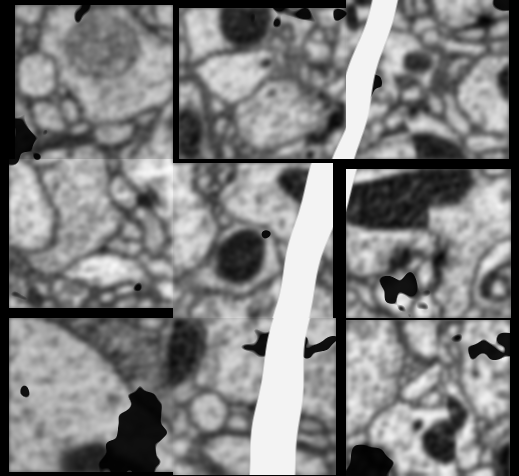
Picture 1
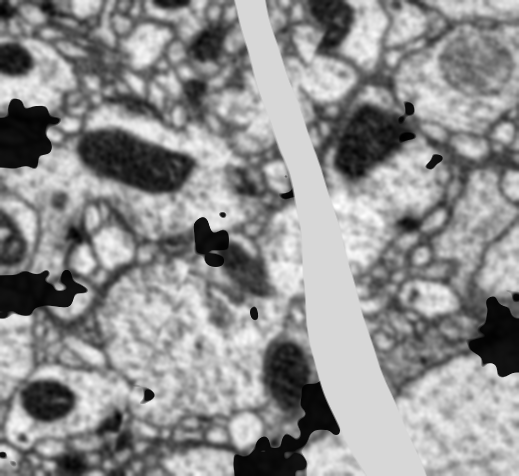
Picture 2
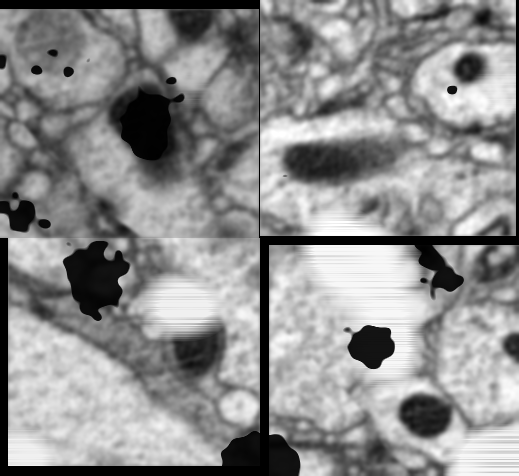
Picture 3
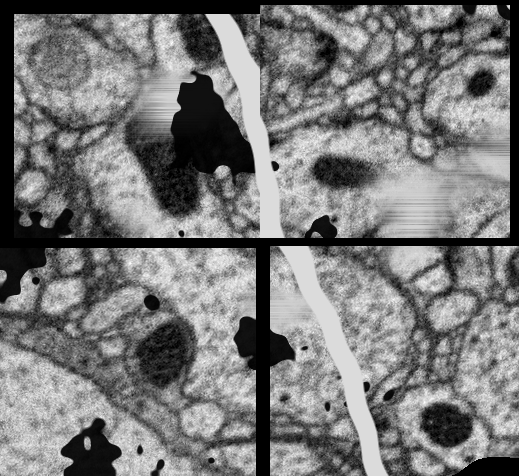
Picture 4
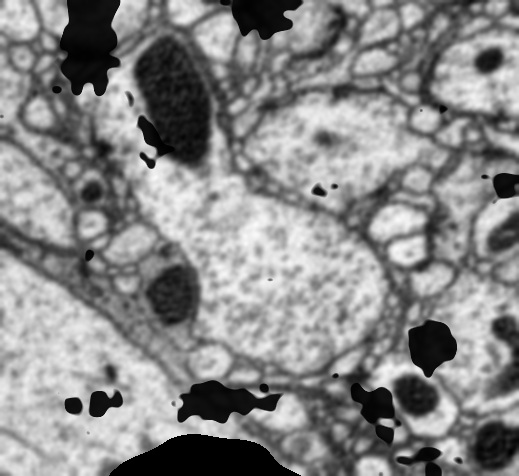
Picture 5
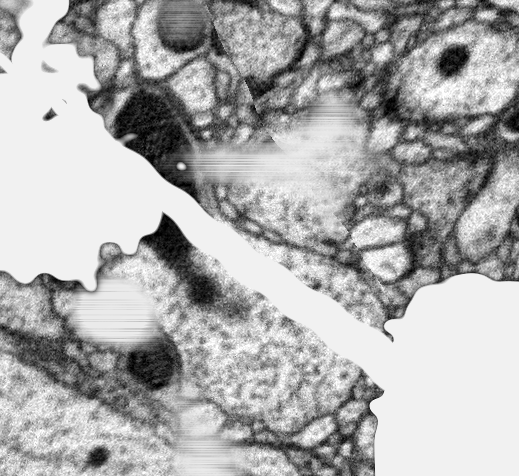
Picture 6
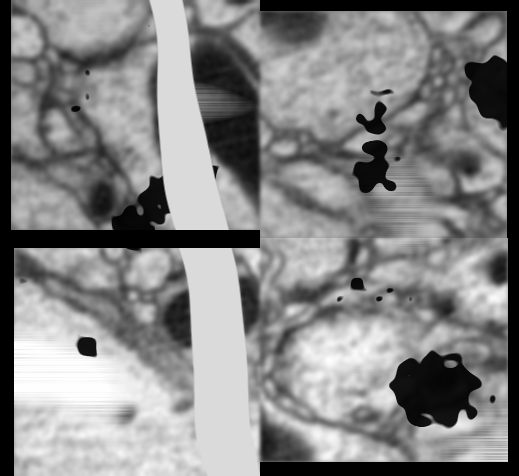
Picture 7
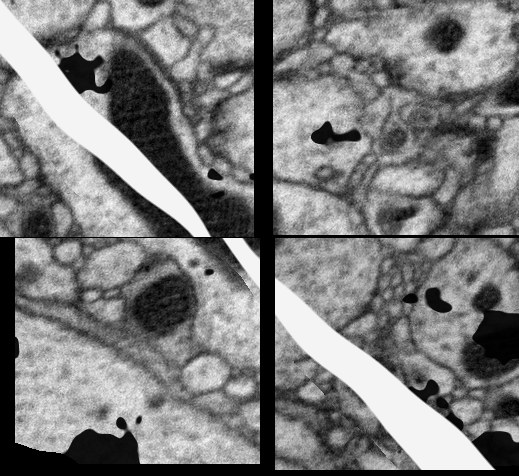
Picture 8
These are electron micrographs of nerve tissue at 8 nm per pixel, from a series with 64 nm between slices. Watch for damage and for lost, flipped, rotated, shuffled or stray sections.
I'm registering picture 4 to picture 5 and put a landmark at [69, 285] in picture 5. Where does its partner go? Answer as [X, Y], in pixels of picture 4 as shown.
[49, 355]

